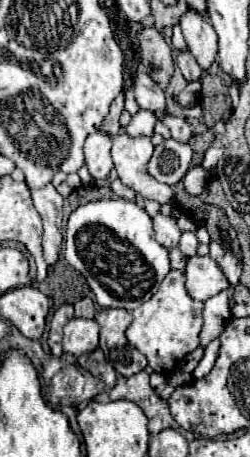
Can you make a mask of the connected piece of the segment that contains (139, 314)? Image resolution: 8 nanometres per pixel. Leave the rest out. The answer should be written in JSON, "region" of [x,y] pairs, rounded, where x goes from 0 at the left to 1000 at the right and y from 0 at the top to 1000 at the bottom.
{"region":[[[688,591],[640,635],[528,683],[528,709],[504,718],[504,740],[560,775],[584,779],[592,801],[632,818],[680,818],[736,796],[736,783],[792,761],[792,731],[808,722],[808,661],[752,648],[736,630],[736,595]]]}

